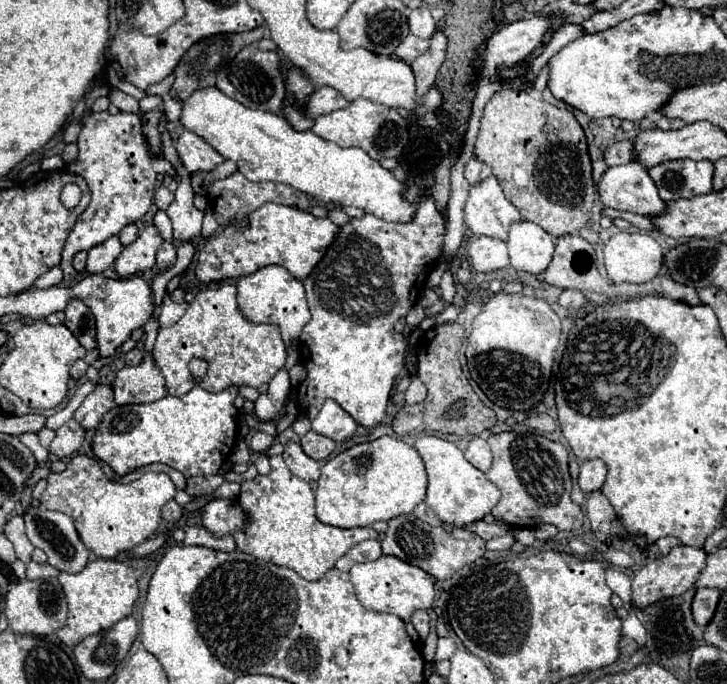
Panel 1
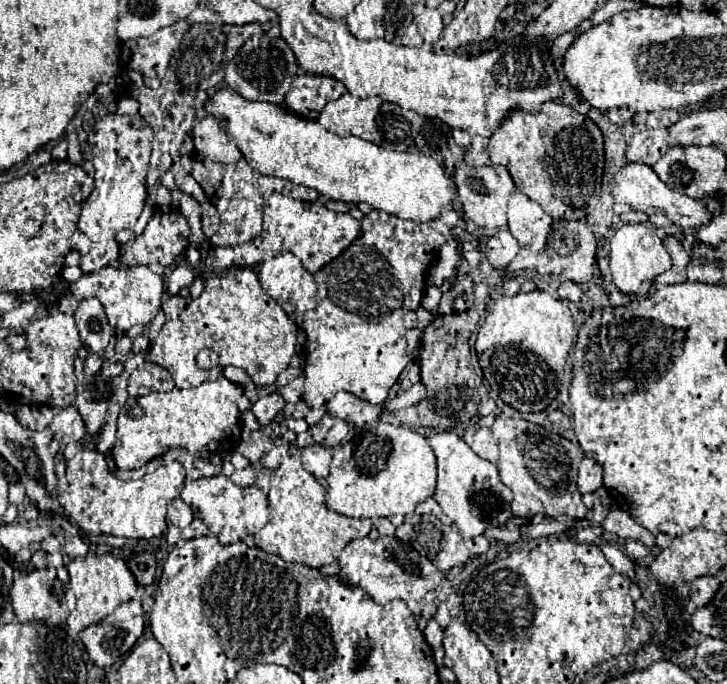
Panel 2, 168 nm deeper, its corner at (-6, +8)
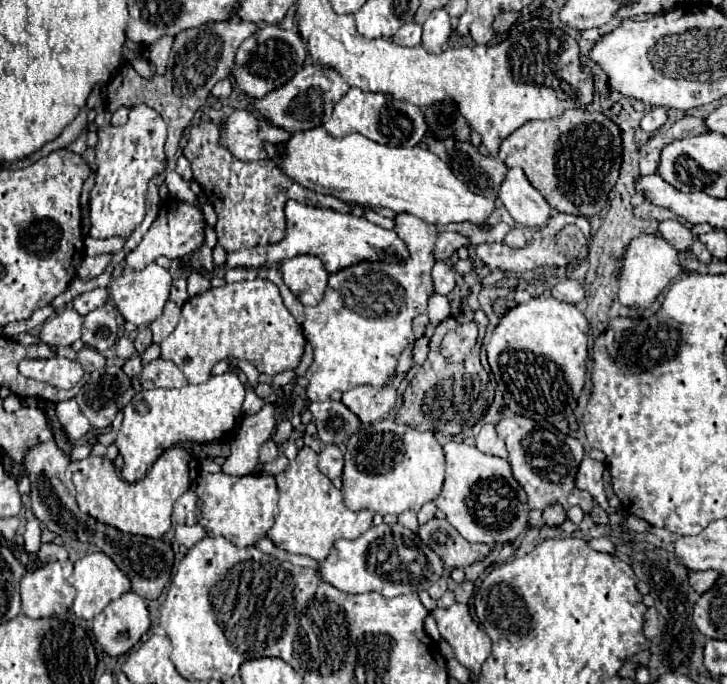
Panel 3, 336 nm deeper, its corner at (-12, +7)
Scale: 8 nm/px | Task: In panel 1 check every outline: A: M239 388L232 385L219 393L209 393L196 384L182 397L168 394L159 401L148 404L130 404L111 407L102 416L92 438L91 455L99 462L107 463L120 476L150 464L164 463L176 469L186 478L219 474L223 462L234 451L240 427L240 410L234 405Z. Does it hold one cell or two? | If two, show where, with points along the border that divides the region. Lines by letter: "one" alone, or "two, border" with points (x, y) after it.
A: one

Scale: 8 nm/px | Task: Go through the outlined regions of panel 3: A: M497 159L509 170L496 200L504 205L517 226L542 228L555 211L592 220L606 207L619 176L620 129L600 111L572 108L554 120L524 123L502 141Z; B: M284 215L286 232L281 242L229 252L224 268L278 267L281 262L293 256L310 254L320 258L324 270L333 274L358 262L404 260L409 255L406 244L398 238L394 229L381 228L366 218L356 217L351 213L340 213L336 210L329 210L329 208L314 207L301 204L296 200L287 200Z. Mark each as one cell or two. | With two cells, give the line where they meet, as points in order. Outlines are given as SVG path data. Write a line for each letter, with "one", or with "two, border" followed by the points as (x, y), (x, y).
A: two, border (509, 167), (518, 166), (522, 170), (529, 183), (543, 197), (552, 211)
B: one

